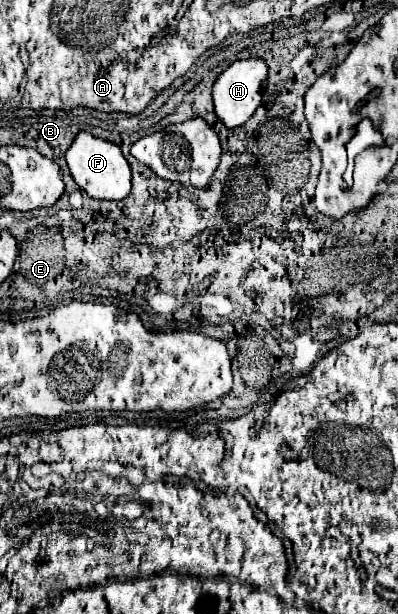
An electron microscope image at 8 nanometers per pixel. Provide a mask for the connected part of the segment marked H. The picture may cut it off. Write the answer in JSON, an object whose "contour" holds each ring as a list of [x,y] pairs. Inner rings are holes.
{"contour":[[[244,59],[244,61],[234,61],[214,81],[214,87],[212,87],[214,113],[228,129],[244,125],[252,117],[256,107],[260,105],[262,91],[264,91],[264,81],[266,81],[266,71],[268,71],[268,67],[262,59]]]}

